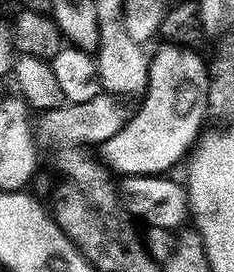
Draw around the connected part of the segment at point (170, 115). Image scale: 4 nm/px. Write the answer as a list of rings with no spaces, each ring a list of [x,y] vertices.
[[[182,43],[160,46],[149,57],[147,88],[141,97],[143,106],[128,116],[113,139],[105,139],[97,149],[103,164],[119,175],[157,177],[170,174],[170,169],[194,150],[205,129],[203,120],[209,117],[207,100],[211,77],[208,62],[203,61],[198,48]]]

